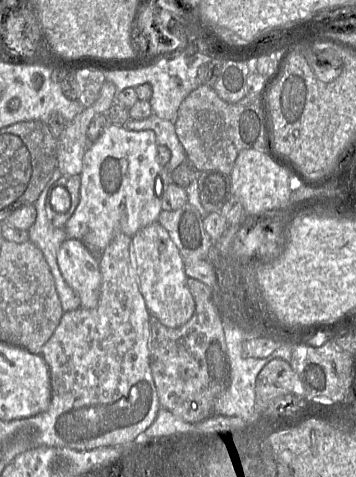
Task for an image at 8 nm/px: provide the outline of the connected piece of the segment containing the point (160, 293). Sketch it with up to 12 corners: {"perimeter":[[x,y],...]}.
{"perimeter":[[156,221],[132,243],[150,315],[169,328],[195,312],[185,261]]}

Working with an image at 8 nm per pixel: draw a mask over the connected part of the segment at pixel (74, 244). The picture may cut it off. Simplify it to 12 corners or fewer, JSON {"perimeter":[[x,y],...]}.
{"perimeter":[[80,240],[57,254],[81,307],[98,306],[100,259]]}

